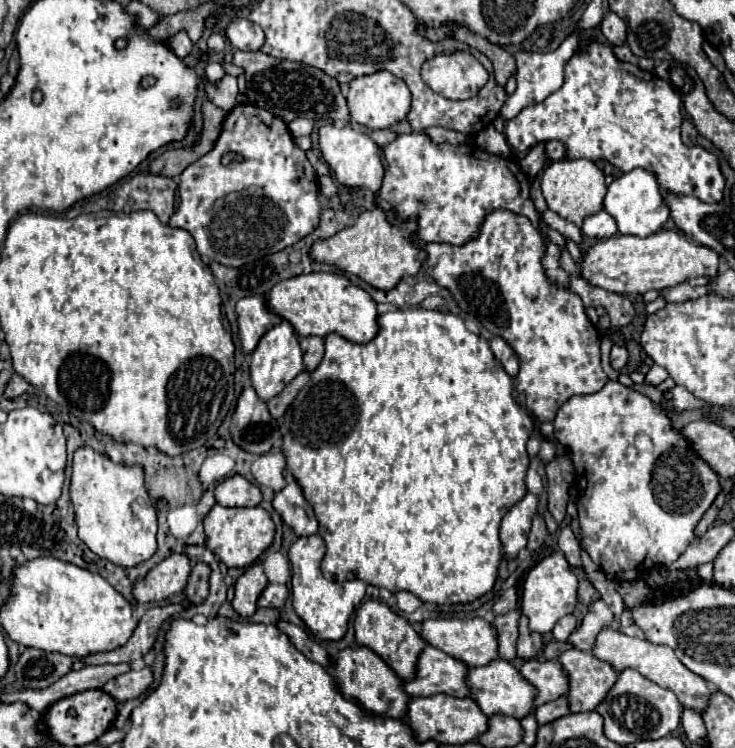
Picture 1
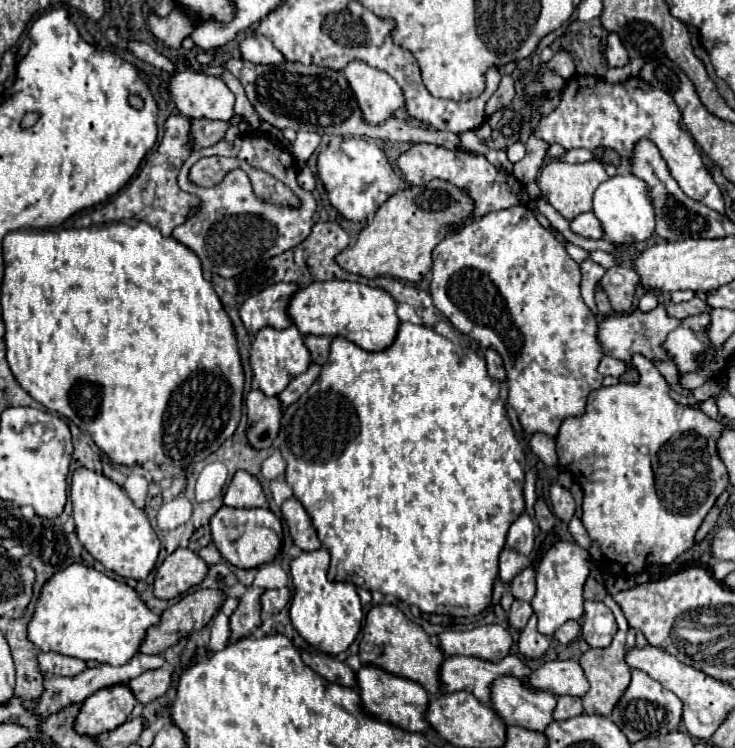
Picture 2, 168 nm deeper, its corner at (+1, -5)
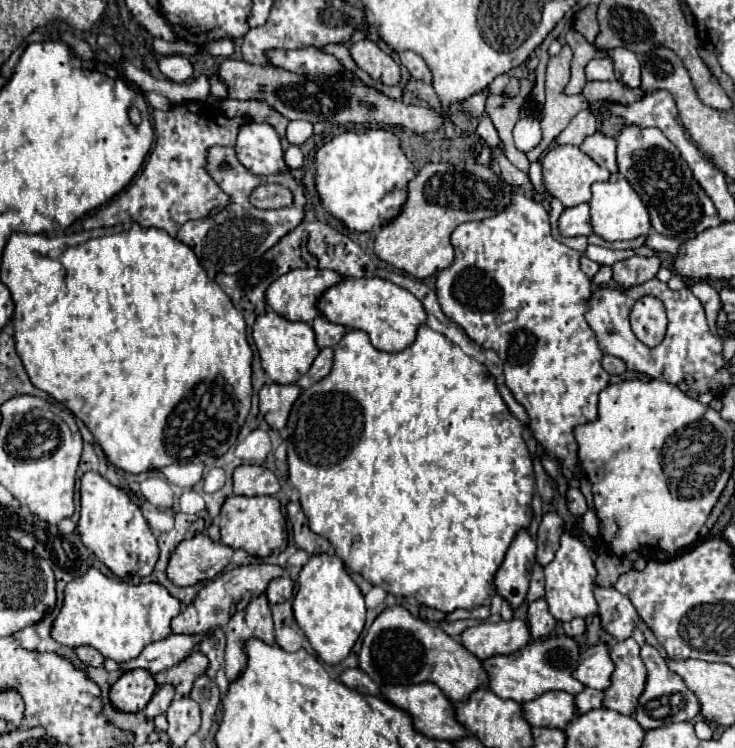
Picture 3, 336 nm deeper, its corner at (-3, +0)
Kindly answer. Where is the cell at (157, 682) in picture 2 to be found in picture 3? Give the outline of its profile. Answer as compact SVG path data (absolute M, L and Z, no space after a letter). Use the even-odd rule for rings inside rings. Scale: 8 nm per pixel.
M191 652L185 660L155 674L153 678L157 682L157 688L169 684L175 688L175 694L181 698L181 696L187 696L191 692L193 680L205 672L207 664L209 664L209 660L201 652Z

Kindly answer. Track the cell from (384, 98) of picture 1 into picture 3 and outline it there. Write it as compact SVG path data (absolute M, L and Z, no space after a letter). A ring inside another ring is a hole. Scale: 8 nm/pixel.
M359 40L351 48L351 58L355 64L369 76L373 76L377 82L385 86L397 86L401 84L401 66L391 58L385 50L381 50L371 40Z

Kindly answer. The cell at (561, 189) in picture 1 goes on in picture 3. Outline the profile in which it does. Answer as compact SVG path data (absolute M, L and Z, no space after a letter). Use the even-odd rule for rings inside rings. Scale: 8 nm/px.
M557 146L551 148L543 160L543 178L545 178L545 188L551 192L551 196L555 196L565 208L573 208L577 204L589 202L591 200L591 186L595 182L605 182L609 180L611 172L607 168L597 166L587 154L583 154L579 148L575 146Z

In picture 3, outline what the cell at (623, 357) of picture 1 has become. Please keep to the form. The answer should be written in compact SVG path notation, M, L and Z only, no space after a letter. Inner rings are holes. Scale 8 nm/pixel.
M605 356L603 358L603 368L609 372L609 374L623 374L625 372L625 362L615 358L615 356Z

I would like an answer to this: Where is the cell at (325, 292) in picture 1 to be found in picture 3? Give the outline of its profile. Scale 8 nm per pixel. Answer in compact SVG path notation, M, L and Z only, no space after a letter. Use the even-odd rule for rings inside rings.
M343 278L319 296L317 310L325 320L333 324L367 332L371 344L377 346L377 350L389 352L397 352L409 346L417 326L421 326L421 322L427 318L421 302L411 292L383 278Z

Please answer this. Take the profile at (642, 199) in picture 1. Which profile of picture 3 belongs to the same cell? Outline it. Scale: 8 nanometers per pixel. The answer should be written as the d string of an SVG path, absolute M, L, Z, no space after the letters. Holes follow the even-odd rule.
M619 178L615 182L597 182L591 186L591 192L593 192L593 198L589 202L591 226L597 236L613 242L613 240L631 240L631 238L649 234L651 230L649 212L641 202L639 194L633 190L633 186L625 178Z

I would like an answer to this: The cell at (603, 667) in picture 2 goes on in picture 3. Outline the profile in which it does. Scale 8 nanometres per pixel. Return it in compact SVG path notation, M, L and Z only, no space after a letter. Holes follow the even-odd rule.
M633 638L615 642L609 648L613 660L613 674L609 688L603 690L603 706L619 714L633 714L637 694L645 688L645 666L639 658L639 644Z

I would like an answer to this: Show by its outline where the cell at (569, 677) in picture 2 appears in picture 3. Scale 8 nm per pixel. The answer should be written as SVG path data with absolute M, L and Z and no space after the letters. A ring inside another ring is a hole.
M597 644L581 652L577 668L573 670L573 678L577 678L583 686L605 690L605 686L609 686L611 672L613 662L609 658L609 648L605 644Z

